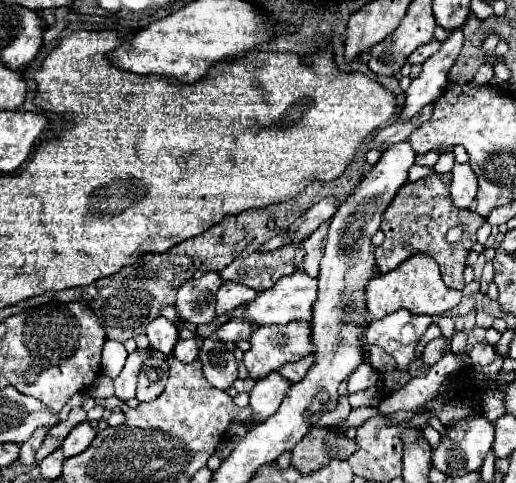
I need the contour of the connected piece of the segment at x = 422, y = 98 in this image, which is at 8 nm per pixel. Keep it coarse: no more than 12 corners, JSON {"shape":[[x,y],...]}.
{"shape":[[462,28],[422,64],[406,90],[400,120],[434,104],[464,44]]}

